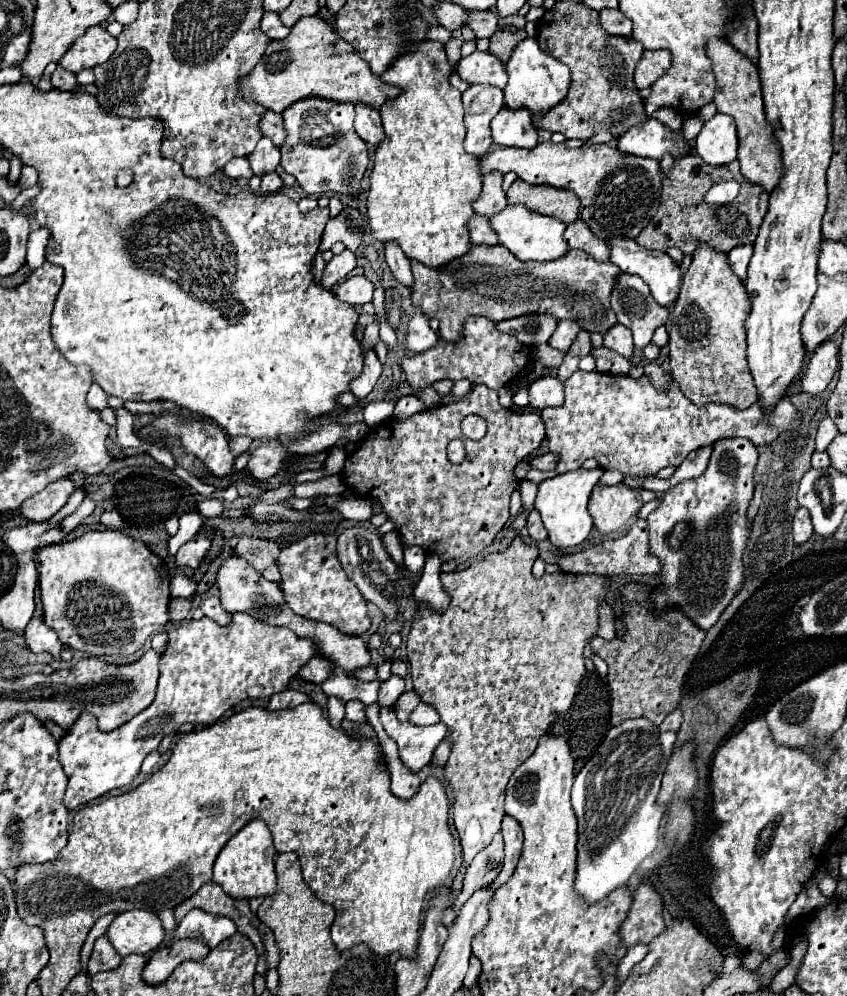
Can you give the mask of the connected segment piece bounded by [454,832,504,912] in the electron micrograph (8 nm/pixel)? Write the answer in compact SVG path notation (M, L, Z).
M498 832L492 838L492 842L482 852L478 852L478 856L470 862L466 878L464 878L464 888L462 888L460 896L456 898L456 904L454 904L456 912L472 896L474 890L496 880L500 866L502 866L502 858L504 858L504 844L502 844L502 834Z

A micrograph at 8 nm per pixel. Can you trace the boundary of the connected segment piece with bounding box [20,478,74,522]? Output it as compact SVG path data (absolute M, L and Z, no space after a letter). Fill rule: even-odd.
M60 478L48 484L42 492L30 496L20 504L20 512L32 522L44 522L46 518L54 516L72 496L74 484L68 478Z

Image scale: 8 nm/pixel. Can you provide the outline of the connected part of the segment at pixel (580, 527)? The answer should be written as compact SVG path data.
M578 468L572 472L542 480L538 484L538 494L536 494L534 506L542 516L542 522L544 522L544 528L548 530L550 542L556 548L564 550L570 546L578 546L588 538L588 534L592 530L592 516L588 512L588 500L590 500L590 492L596 486L600 476L602 476L600 468L596 468L596 470Z

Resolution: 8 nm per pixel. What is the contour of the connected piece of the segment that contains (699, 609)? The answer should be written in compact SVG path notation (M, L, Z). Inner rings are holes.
M724 438L724 440L714 442L712 446L714 446L714 450L712 450L712 458L710 458L706 472L700 478L694 478L692 482L682 482L682 484L674 486L670 492L666 492L660 508L648 516L650 550L660 558L662 566L664 566L660 572L664 586L654 596L654 604L658 608L662 608L666 604L682 606L686 616L690 616L692 622L696 622L696 626L700 626L704 630L708 630L710 626L716 624L722 610L730 604L732 596L740 590L740 586L744 582L742 552L744 552L744 546L746 546L746 540L750 534L746 530L746 510L748 510L748 504L754 494L752 476L754 476L754 468L756 468L756 460L758 460L756 446L746 438ZM676 522L688 522L694 528L694 532L692 532L690 540L686 542L686 546L672 552L666 546L666 536L670 534L670 530L674 528Z

